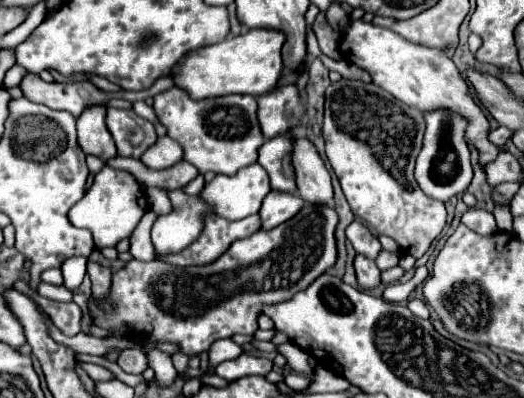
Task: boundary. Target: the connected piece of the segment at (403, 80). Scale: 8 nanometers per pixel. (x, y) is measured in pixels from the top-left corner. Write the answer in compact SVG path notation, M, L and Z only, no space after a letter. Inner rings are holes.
M361 19L351 21L349 29L345 31L341 39L339 49L345 61L365 69L379 87L389 91L395 99L403 101L405 105L421 113L443 109L443 111L453 111L457 115L463 115L463 119L467 121L465 137L467 137L467 143L477 147L479 165L485 169L487 163L497 159L497 153L501 153L501 149L489 141L489 119L483 107L477 103L471 85L463 77L463 73L457 69L457 65L447 57L445 51L407 41L405 37L401 37L399 33L391 29L365 23Z

